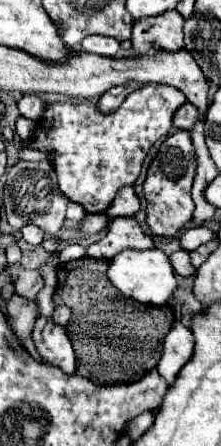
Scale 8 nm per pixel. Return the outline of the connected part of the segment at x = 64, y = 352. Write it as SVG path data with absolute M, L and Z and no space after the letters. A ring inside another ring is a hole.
M59 251L53 253L51 259L41 263L37 271L41 271L45 279L45 287L37 295L37 319L33 327L33 343L37 347L37 353L43 357L45 363L59 367L63 373L73 375L75 373L75 353L71 347L71 341L67 337L67 331L53 323L51 315L55 309L53 293L57 287L57 265L59 265Z

